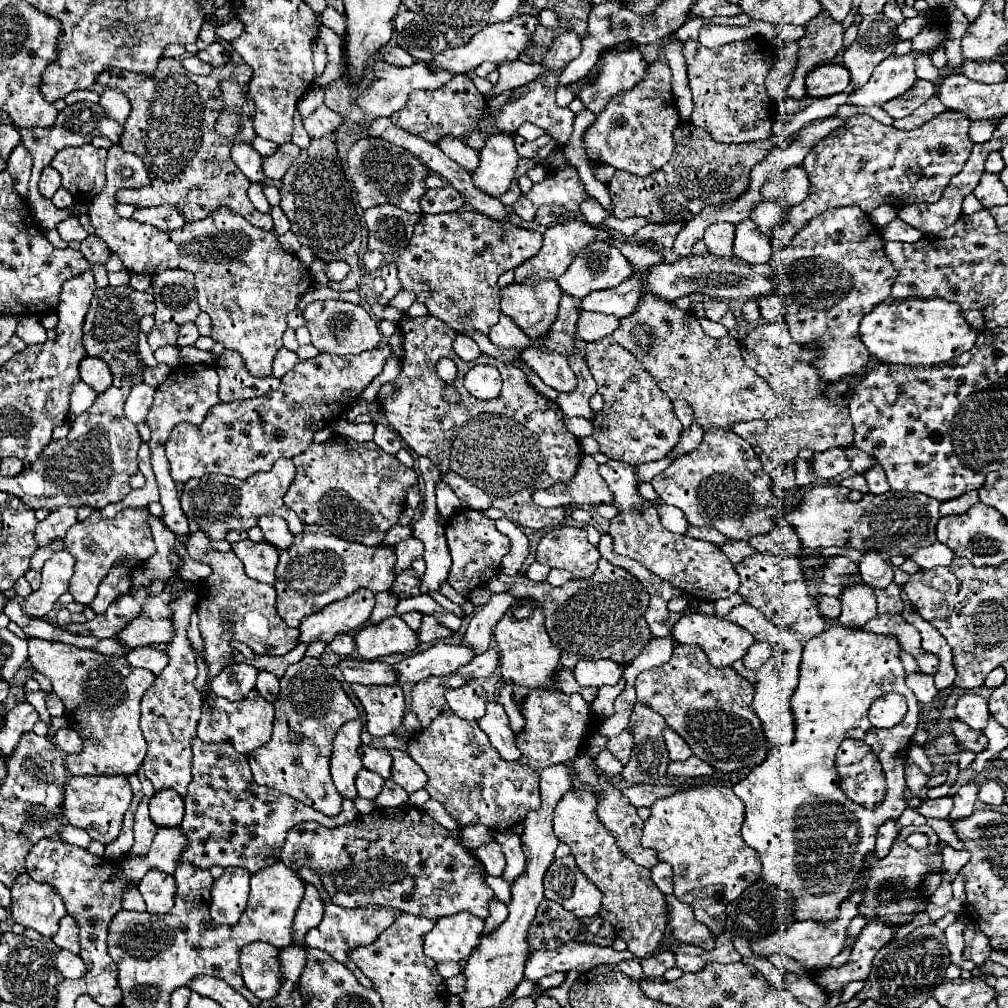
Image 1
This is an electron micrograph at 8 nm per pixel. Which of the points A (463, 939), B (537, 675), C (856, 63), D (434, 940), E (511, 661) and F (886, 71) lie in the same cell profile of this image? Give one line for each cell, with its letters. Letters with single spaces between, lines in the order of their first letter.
A D
B E
C
F

